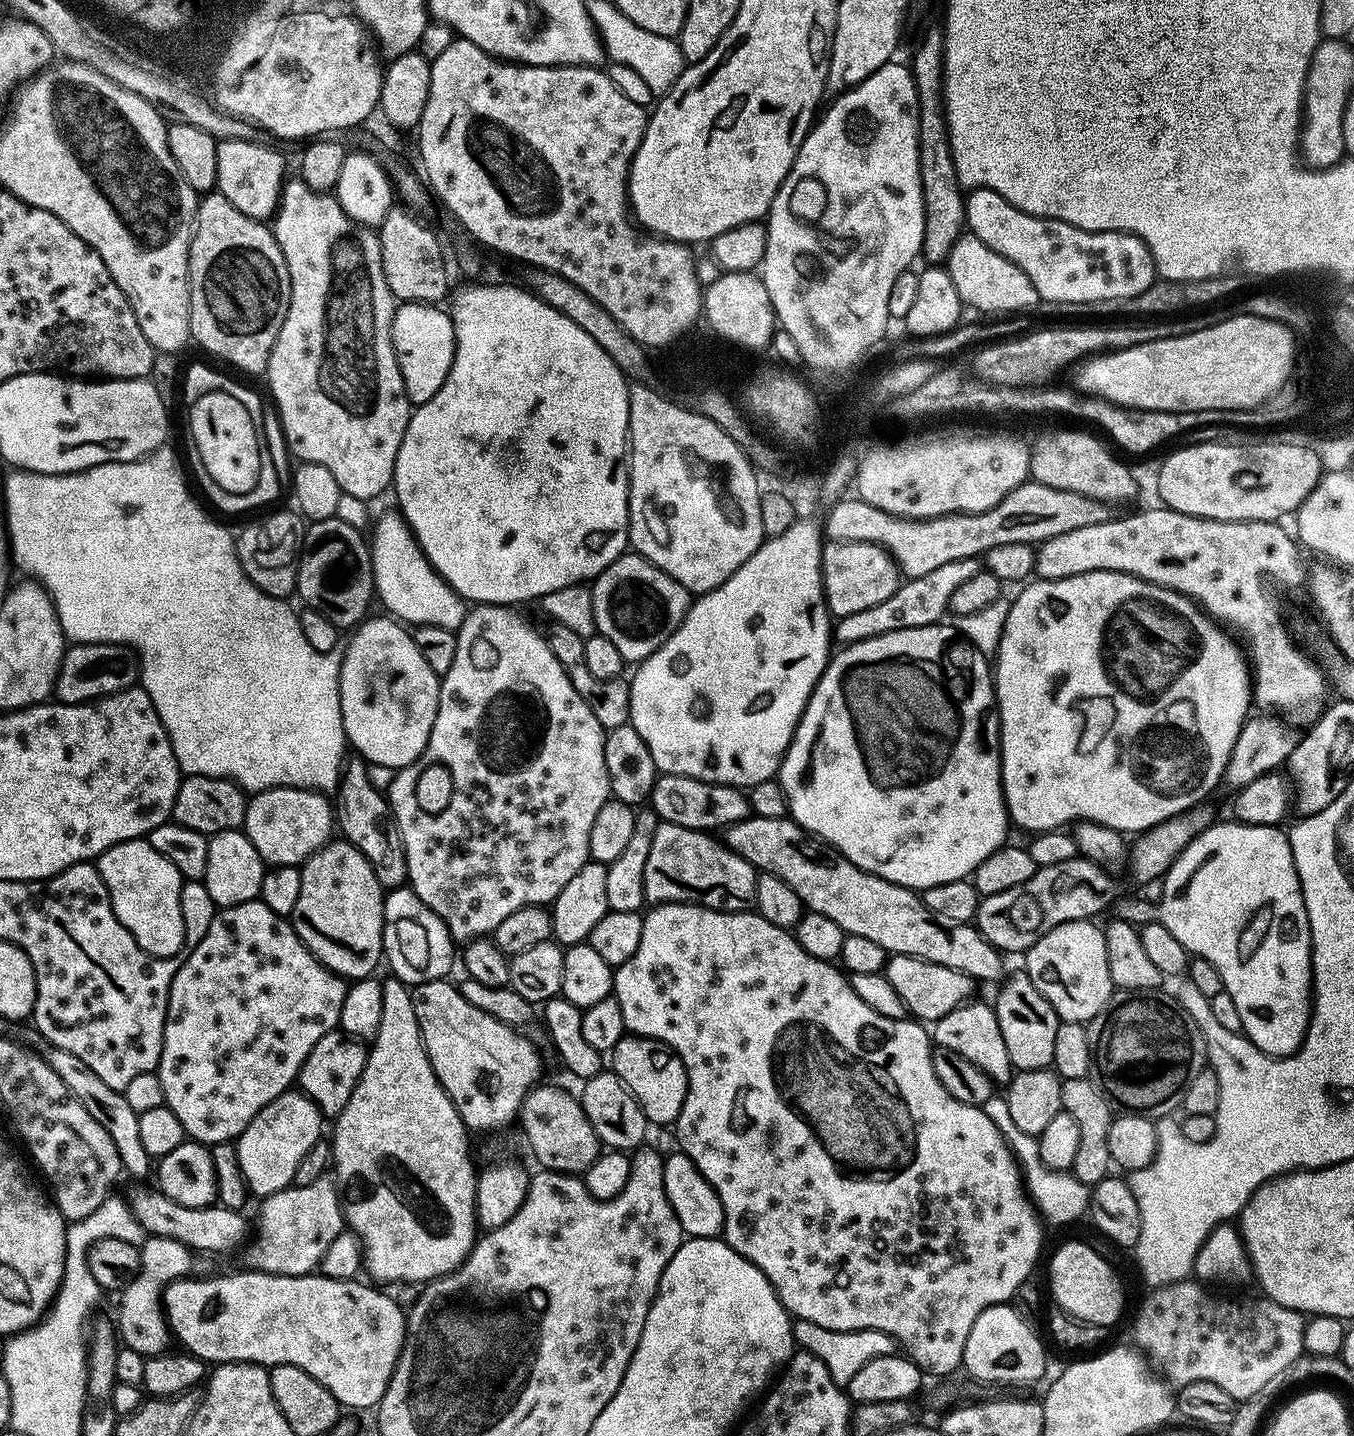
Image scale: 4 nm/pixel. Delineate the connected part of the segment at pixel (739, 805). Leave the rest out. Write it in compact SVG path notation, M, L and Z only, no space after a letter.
M678 774L657 775L652 787L650 808L663 822L674 822L674 826L686 826L690 830L709 834L742 822L750 814L747 795L741 789L731 788L728 784L702 782L698 778L686 778Z

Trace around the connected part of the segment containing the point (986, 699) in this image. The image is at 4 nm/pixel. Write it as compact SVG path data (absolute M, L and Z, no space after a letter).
M948 622L878 634L878 638L866 638L857 644L841 647L839 651L837 656L835 653L829 659L810 694L800 724L780 764L778 779L788 799L788 816L825 844L837 848L846 859L854 862L854 866L907 888L923 890L942 886L942 882L971 877L990 854L1005 847L1007 840L1004 839L1010 829L1004 787L1000 781L1000 717L996 711L994 672L989 657L983 656Z

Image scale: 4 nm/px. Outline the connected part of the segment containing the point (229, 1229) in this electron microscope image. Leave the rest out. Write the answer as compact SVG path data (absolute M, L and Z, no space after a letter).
M132 1188L126 1192L126 1199L132 1208L134 1218L143 1226L145 1233L176 1239L197 1254L232 1252L249 1239L250 1224L249 1221L248 1224L244 1221L246 1218L244 1212L235 1212L219 1206L206 1208L182 1206L170 1199L165 1192L152 1188Z

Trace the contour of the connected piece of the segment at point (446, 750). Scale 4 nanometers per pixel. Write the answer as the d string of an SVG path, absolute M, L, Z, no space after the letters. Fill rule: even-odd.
M478 604L469 607L464 613L462 626L457 628L456 641L458 650L454 650L454 666L442 677L440 682L440 701L438 714L434 718L434 726L430 730L430 738L426 742L426 750L414 763L399 769L393 775L390 786L386 789L388 805L394 814L394 822L398 822L398 830L402 834L402 842L406 850L406 864L408 866L408 884L438 918L448 928L453 941L467 942L487 937L495 933L498 925L507 916L514 914L514 910L522 910L526 906L551 905L553 900L562 894L562 886L582 870L590 857L590 829L594 826L594 818L598 818L598 810L606 806L612 796L610 778L606 774L606 758L604 757L604 738L606 729L594 718L590 706L582 702L582 694L574 690L566 670L562 670L562 662L554 658L554 650L550 650L545 633L540 632L523 616L523 611L506 604ZM441 764L450 770L450 778L454 782L454 794L450 794L450 802L446 810L427 812L418 806L418 778L430 766Z

